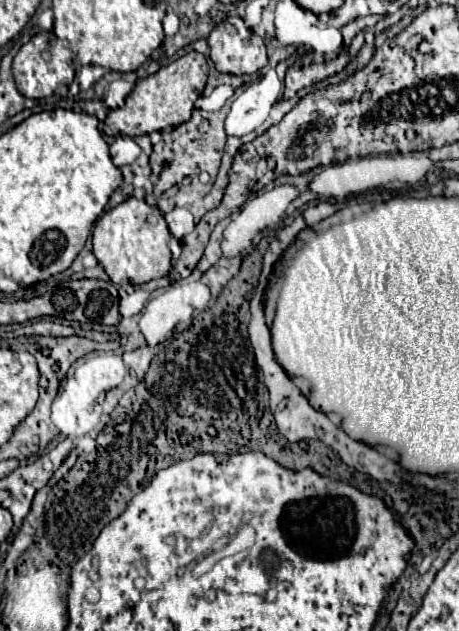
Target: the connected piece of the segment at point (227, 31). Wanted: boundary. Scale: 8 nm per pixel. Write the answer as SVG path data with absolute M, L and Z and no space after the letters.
M228 17L208 37L210 59L220 73L246 75L268 65L264 41L240 17Z

